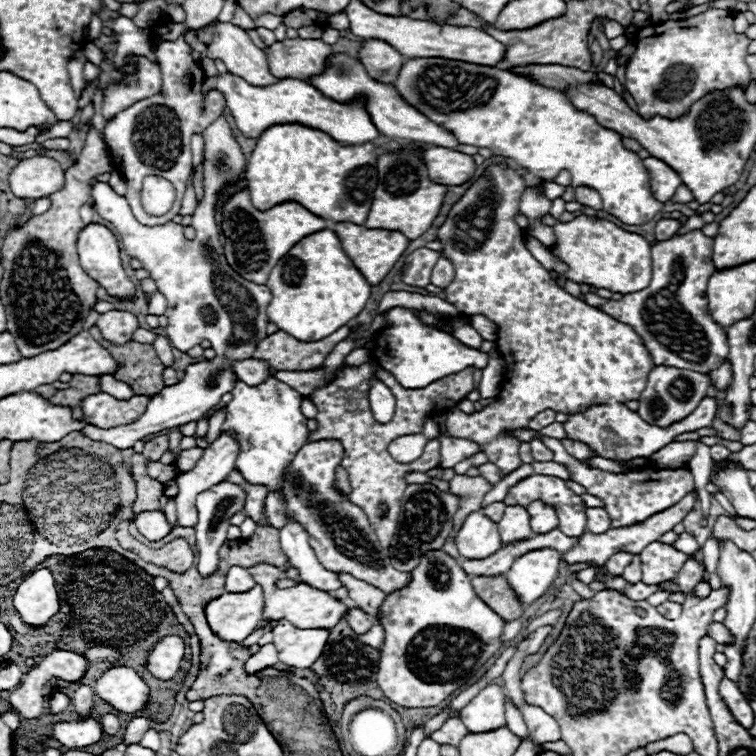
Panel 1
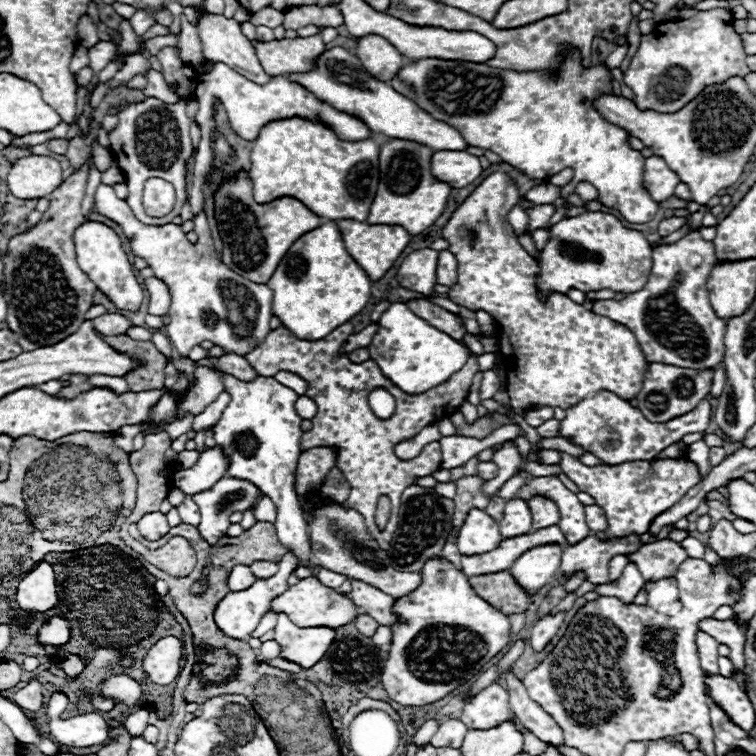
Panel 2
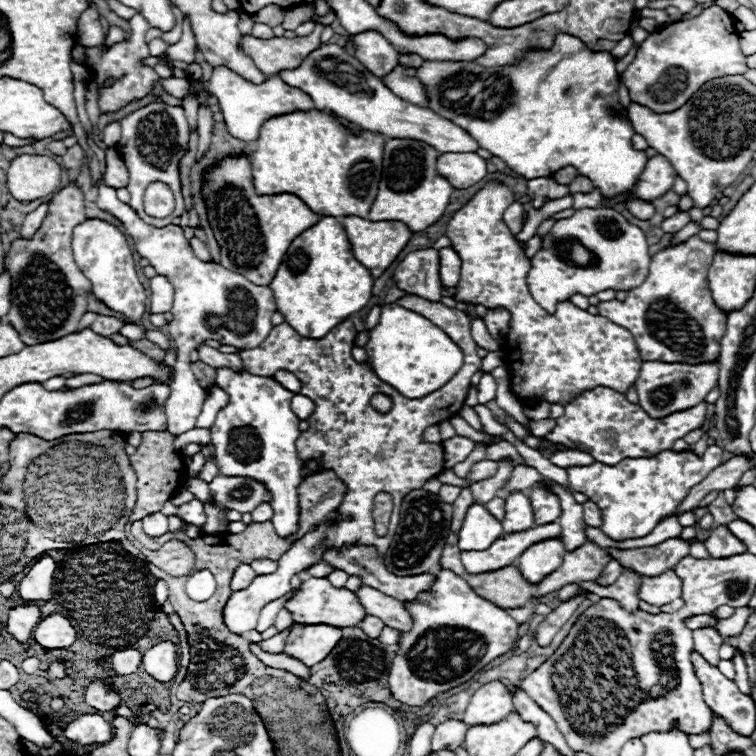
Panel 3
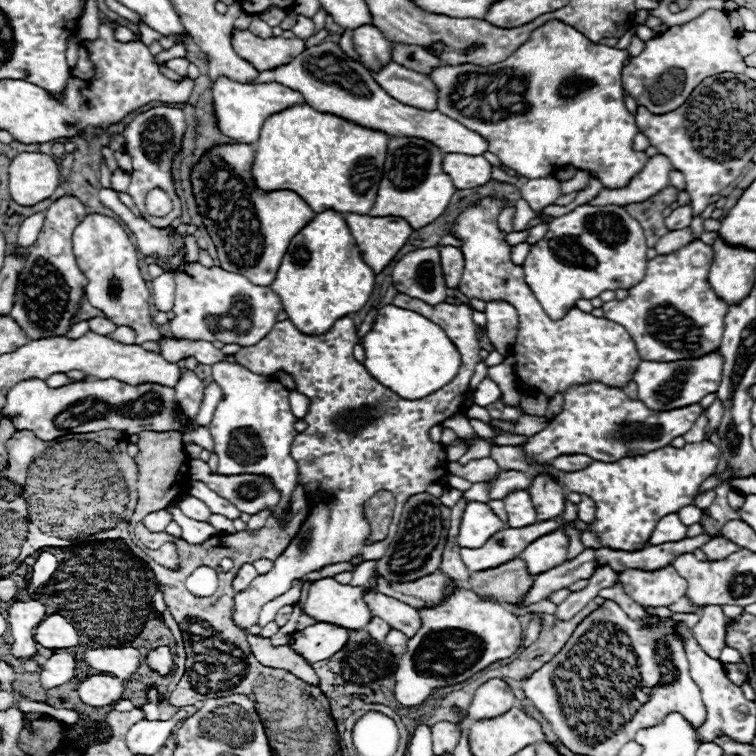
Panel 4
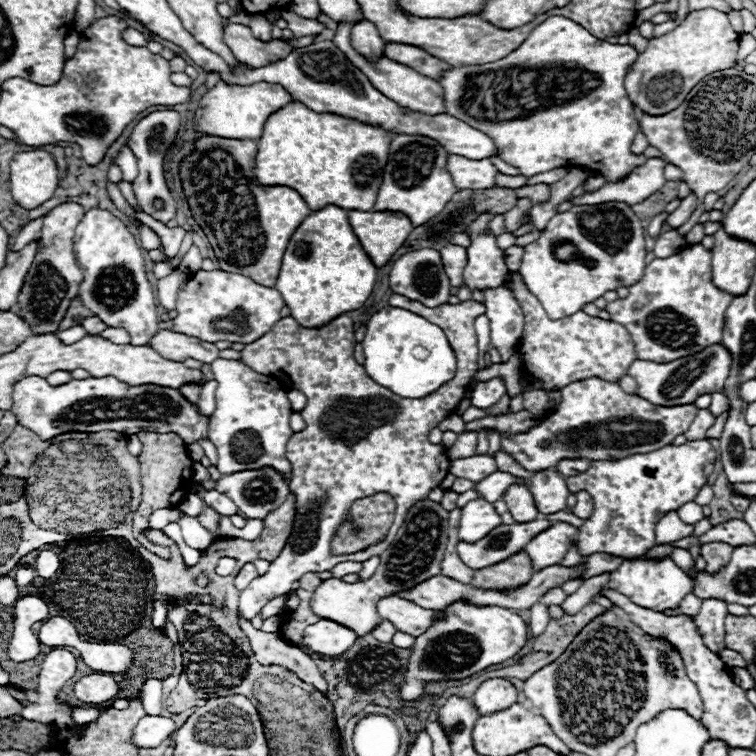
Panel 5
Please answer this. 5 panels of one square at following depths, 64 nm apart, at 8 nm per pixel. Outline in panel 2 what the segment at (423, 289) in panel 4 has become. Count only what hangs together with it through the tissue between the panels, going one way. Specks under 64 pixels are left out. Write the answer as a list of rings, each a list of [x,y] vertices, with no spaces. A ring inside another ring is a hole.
[[[422,248],[404,258],[398,270],[398,282],[400,286],[422,292],[426,296],[434,296],[434,284],[436,284],[436,264],[438,264],[438,252],[432,248]]]

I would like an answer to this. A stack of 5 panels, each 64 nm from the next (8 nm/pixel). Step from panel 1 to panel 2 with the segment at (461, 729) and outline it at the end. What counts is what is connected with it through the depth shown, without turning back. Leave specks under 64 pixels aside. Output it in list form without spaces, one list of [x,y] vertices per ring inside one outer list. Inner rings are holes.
[[[448,720],[448,722],[442,722],[438,732],[432,736],[432,744],[442,748],[442,746],[450,746],[450,748],[460,748],[462,746],[462,740],[464,740],[464,734],[468,732],[466,724],[462,724],[460,720]]]

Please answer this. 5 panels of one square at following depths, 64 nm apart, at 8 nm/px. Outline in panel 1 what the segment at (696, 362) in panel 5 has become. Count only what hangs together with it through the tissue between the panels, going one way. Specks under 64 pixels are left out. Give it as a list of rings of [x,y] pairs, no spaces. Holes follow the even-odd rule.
[[[654,366],[654,370],[648,376],[646,390],[640,394],[638,402],[638,416],[646,420],[652,426],[666,428],[674,422],[680,422],[686,418],[690,412],[696,410],[700,400],[706,396],[706,390],[710,386],[710,376],[698,374],[694,370],[678,370],[678,368],[668,368],[668,366]]]

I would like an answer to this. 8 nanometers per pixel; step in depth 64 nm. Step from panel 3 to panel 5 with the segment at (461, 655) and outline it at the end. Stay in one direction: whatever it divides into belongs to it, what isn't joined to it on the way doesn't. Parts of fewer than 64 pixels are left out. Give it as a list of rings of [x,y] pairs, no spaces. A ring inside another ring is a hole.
[[[464,600],[452,602],[440,610],[442,616],[420,636],[412,646],[410,662],[400,688],[400,698],[410,702],[424,694],[426,682],[462,680],[492,664],[500,664],[520,652],[528,640],[526,622],[512,610],[500,606],[476,606]]]

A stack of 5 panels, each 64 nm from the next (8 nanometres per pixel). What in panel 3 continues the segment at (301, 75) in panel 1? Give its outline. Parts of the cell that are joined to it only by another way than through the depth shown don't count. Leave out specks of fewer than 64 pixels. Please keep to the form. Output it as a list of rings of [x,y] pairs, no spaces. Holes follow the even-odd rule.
[[[316,24],[314,32],[310,36],[302,38],[270,38],[260,40],[254,36],[244,36],[242,46],[246,46],[246,52],[250,58],[254,58],[254,64],[266,74],[278,74],[282,70],[294,70],[302,64],[302,60],[322,46],[320,34],[324,25]]]

